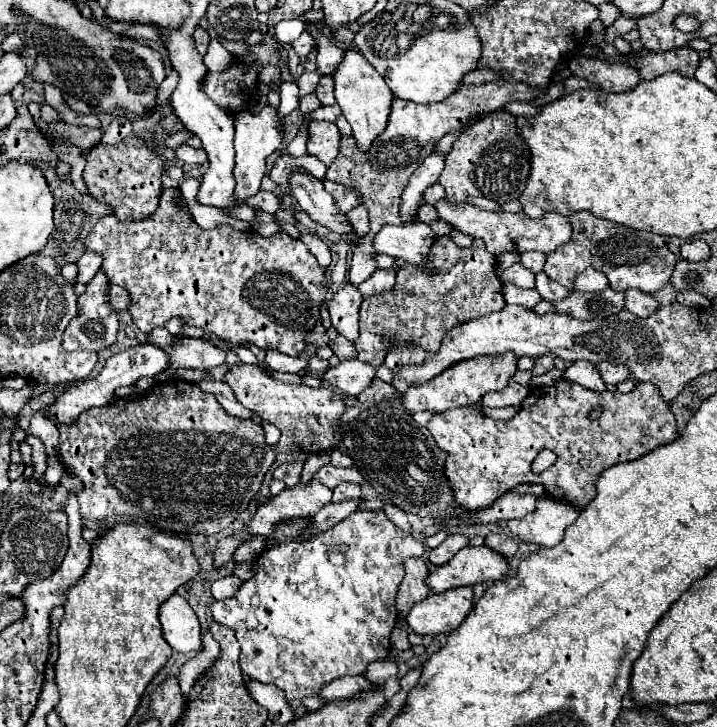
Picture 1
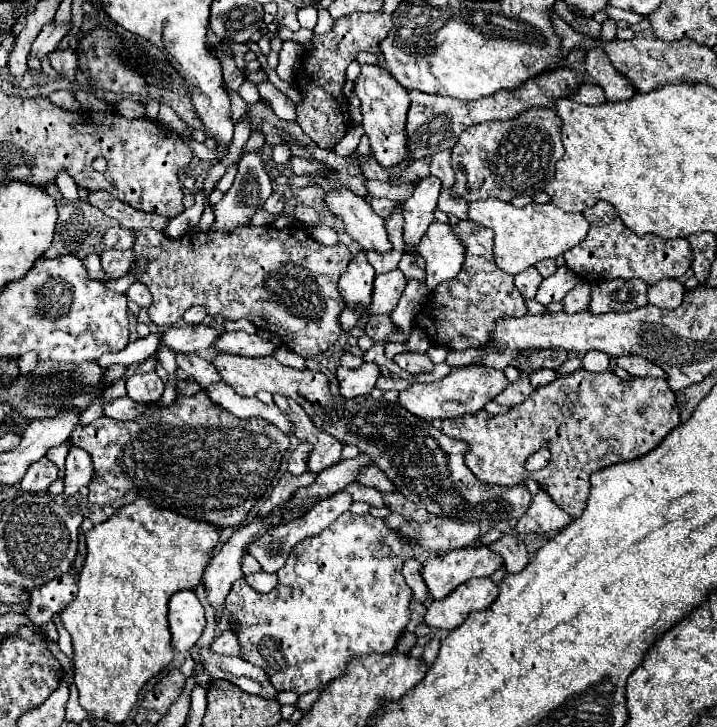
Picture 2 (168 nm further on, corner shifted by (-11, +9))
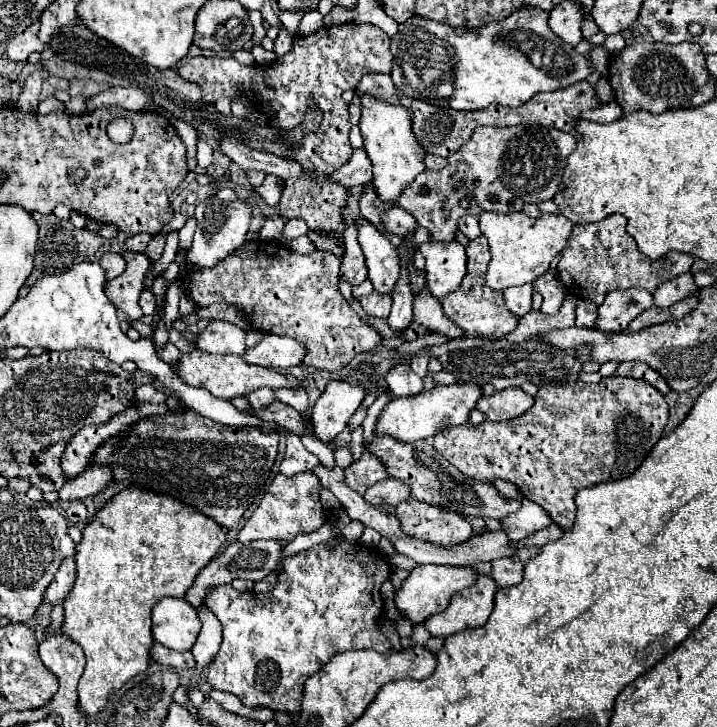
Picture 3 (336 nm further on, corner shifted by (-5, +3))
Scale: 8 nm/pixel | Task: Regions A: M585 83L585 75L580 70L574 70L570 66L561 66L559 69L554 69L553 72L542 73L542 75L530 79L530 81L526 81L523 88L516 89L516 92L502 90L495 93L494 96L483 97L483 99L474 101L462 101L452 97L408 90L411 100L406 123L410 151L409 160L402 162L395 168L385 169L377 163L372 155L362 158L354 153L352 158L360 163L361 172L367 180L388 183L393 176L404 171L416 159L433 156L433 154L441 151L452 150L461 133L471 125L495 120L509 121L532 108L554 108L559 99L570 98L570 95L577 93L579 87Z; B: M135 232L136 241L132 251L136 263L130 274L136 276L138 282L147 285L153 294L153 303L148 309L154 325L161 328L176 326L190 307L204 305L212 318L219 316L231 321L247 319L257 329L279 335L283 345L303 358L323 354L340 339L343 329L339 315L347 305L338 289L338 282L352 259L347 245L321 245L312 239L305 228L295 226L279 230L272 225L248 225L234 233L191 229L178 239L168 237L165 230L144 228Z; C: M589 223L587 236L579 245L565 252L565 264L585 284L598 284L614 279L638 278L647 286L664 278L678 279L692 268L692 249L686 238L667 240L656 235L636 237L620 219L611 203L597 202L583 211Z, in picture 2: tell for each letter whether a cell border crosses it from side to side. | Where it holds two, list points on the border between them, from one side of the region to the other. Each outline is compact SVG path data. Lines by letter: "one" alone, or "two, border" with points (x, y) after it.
A: one
B: one
C: one

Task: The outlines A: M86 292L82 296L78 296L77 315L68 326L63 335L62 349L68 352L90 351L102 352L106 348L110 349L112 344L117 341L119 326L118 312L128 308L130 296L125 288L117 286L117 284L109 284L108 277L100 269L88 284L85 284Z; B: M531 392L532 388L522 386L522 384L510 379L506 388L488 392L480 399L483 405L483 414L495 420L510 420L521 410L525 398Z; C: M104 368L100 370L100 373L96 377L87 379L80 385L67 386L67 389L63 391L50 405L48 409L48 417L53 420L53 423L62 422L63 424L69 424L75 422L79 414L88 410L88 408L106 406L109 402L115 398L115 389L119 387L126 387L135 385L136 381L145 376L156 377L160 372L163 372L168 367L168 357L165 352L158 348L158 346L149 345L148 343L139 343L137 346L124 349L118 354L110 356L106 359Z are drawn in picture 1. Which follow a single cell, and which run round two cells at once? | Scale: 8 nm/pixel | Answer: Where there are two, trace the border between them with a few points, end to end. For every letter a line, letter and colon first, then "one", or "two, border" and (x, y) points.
A: two, border (109, 284), (107, 290), (108, 302), (117, 313)
B: two, border (483, 407), (488, 406), (492, 408), (507, 405), (520, 407)
C: one

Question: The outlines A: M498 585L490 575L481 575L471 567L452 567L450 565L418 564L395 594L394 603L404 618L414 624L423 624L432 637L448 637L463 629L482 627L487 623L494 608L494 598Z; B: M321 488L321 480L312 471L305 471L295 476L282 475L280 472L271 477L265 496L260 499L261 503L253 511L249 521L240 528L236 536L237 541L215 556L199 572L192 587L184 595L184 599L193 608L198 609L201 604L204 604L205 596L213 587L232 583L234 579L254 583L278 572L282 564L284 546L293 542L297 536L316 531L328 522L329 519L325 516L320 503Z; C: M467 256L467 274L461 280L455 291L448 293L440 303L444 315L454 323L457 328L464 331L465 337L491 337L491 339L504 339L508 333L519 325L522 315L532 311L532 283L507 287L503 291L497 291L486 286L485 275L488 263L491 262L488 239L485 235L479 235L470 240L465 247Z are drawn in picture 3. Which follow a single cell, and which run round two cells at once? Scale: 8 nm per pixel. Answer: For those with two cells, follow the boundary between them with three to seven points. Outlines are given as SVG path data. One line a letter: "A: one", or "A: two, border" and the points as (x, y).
A: two, border (478, 575), (470, 586), (457, 592), (441, 612), (431, 614), (422, 623)
B: two, border (237, 541), (247, 542), (256, 539), (275, 538), (283, 546)
C: two, border (502, 291), (505, 305), (520, 317)

